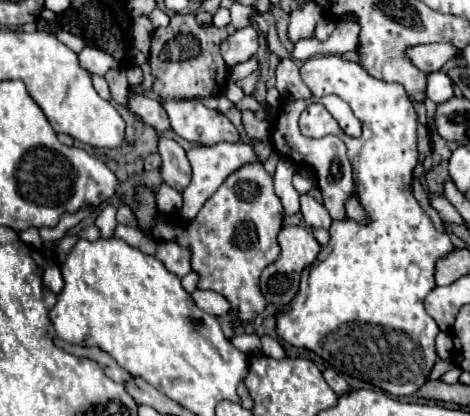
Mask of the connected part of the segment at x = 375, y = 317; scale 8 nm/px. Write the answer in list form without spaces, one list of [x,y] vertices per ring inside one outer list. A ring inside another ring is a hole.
[[[326,56],[326,58],[310,58],[300,68],[304,84],[312,90],[314,96],[340,96],[346,100],[354,112],[354,116],[362,122],[362,138],[346,136],[338,126],[334,116],[322,104],[310,104],[300,116],[300,130],[304,136],[318,138],[336,134],[348,146],[348,156],[354,168],[354,184],[356,196],[362,202],[364,210],[370,214],[372,224],[360,226],[354,220],[334,222],[330,228],[330,242],[314,261],[306,268],[300,278],[298,293],[292,300],[292,310],[288,314],[278,314],[278,334],[292,346],[308,348],[322,356],[330,366],[338,372],[360,378],[372,386],[382,388],[392,396],[410,396],[416,394],[428,380],[430,370],[436,362],[434,340],[440,332],[432,316],[424,310],[426,294],[436,286],[434,282],[434,266],[436,260],[448,254],[454,246],[446,232],[438,232],[430,218],[422,212],[418,202],[410,192],[412,172],[418,164],[416,150],[416,112],[410,96],[402,84],[376,80],[364,72],[362,64],[346,60],[342,56]]]

